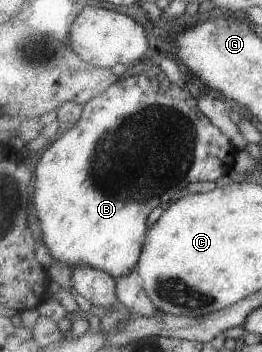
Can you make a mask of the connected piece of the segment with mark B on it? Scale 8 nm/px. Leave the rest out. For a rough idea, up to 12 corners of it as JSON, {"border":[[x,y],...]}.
{"border":[[153,64],[34,167],[53,260],[114,279],[238,150]]}

